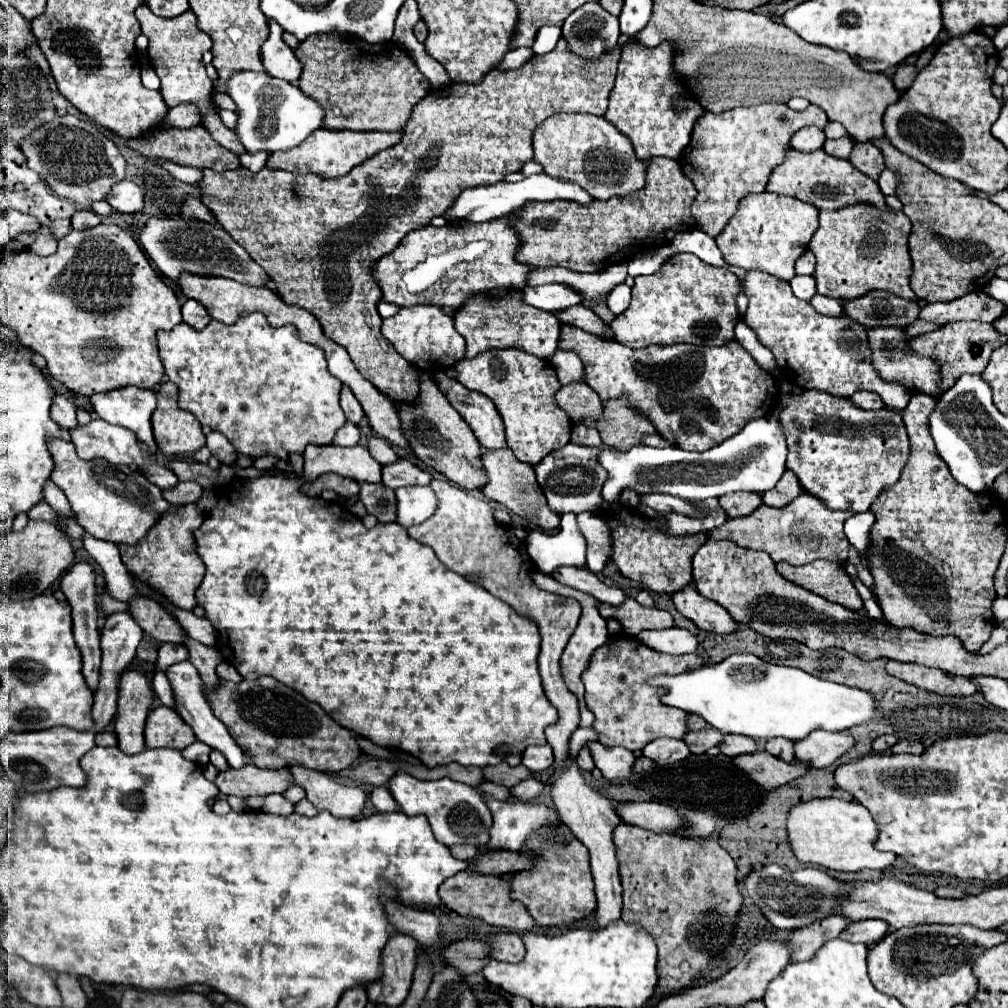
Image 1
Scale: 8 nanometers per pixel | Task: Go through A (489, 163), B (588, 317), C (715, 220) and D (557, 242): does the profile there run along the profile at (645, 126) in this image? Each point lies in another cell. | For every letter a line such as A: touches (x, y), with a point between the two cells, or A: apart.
A: touches (614, 81)
B: apart
C: touches (690, 135)
D: touches (664, 157)

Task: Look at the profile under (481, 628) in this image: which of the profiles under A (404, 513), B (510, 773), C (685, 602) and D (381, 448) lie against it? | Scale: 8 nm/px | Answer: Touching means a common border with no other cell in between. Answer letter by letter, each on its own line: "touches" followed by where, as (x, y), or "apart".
A: touches (401, 525)
B: touches (503, 761)
C: apart
D: touches (372, 456)

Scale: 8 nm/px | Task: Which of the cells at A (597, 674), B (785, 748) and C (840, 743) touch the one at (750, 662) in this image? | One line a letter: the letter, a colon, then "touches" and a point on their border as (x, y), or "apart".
A: touches (661, 689)
B: touches (781, 737)
C: touches (820, 729)

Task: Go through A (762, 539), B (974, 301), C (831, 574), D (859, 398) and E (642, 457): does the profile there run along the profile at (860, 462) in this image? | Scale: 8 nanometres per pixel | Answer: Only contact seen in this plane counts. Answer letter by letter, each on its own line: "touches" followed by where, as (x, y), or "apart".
A: touches (826, 503)
B: apart
C: apart
D: touches (862, 407)
E: touches (785, 438)

